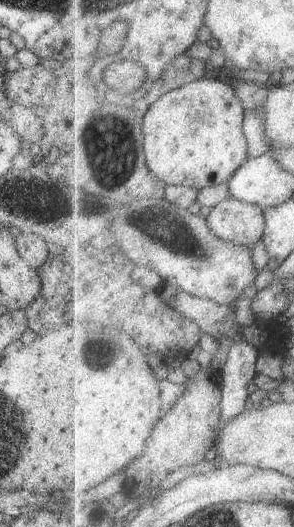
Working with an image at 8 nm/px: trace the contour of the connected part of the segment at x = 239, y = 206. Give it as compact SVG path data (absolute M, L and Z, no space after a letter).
M231 196L211 208L208 223L219 238L253 249L266 235L268 224L264 209Z

